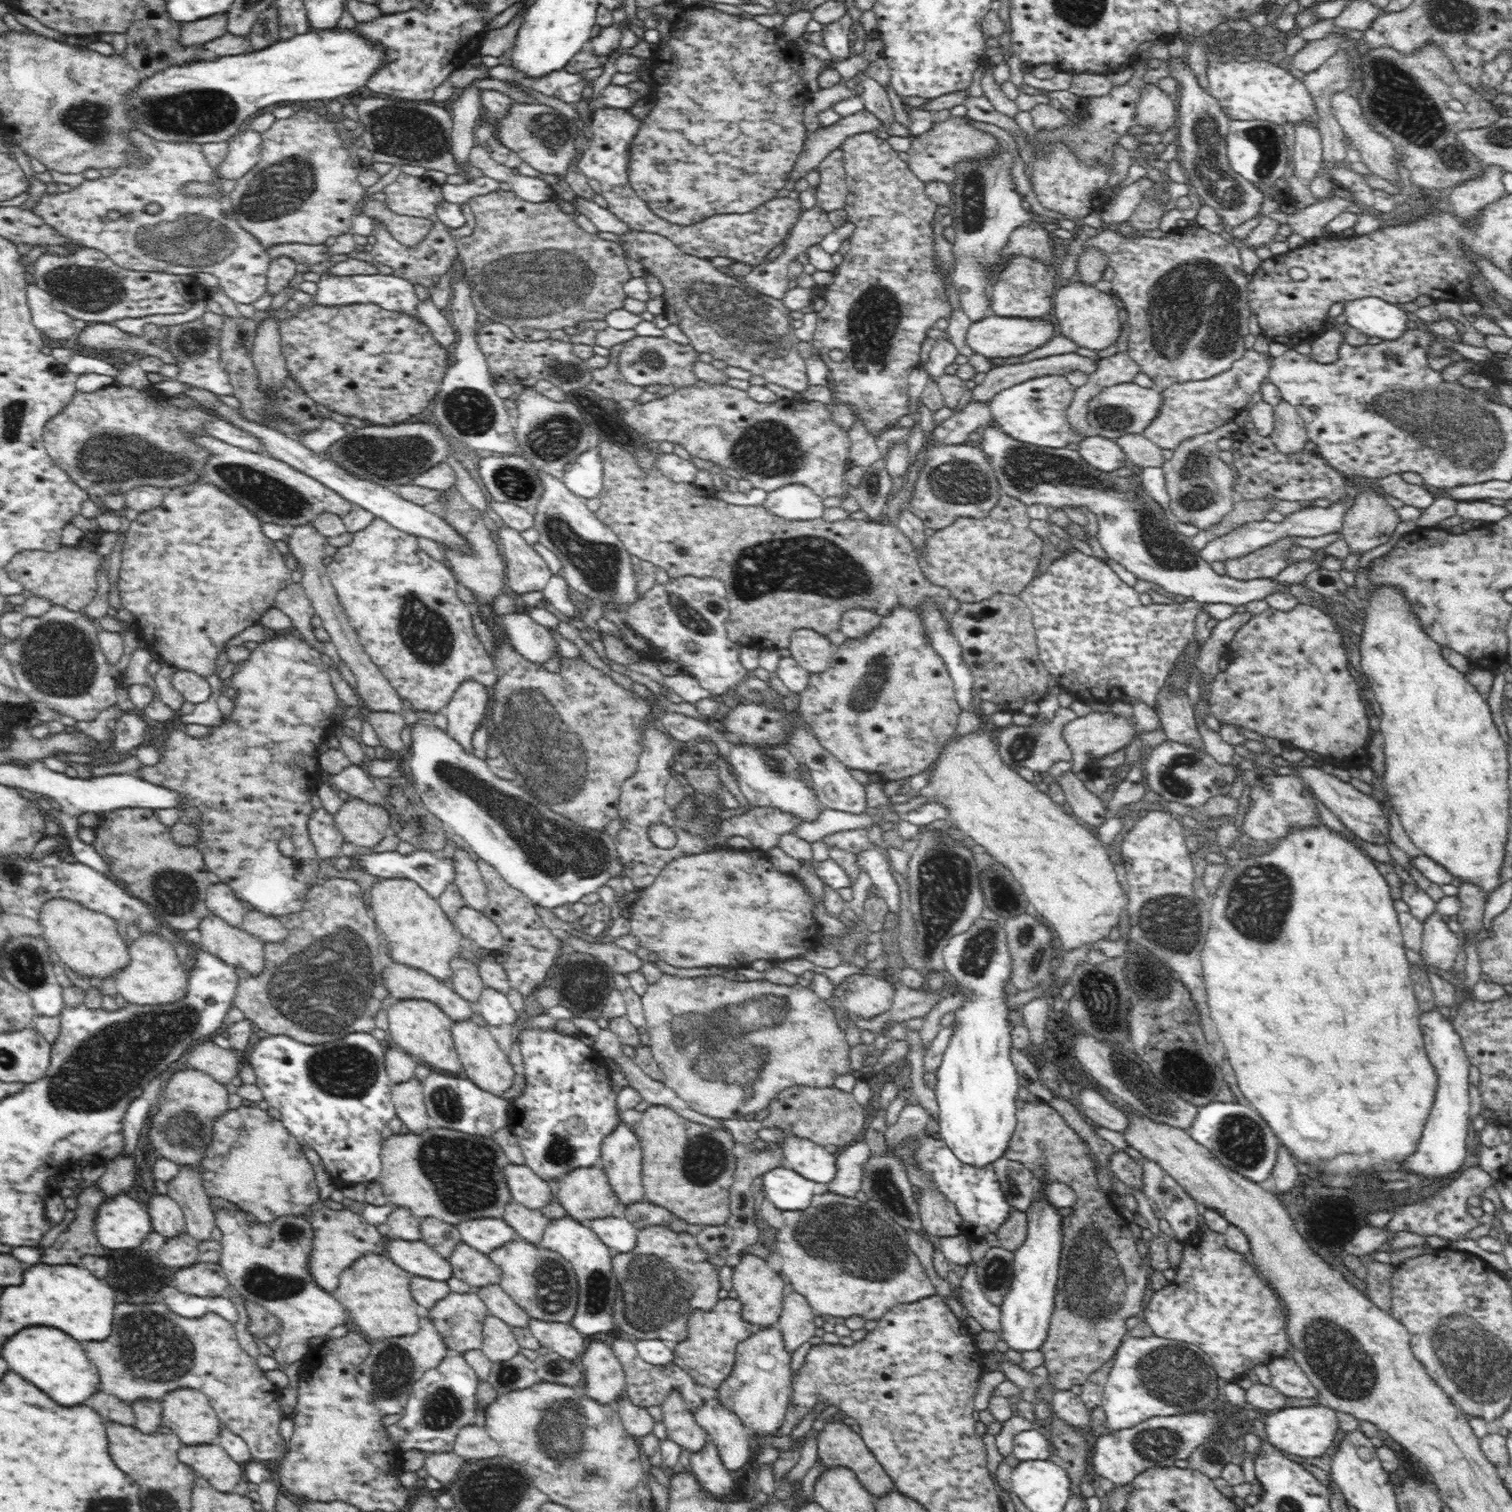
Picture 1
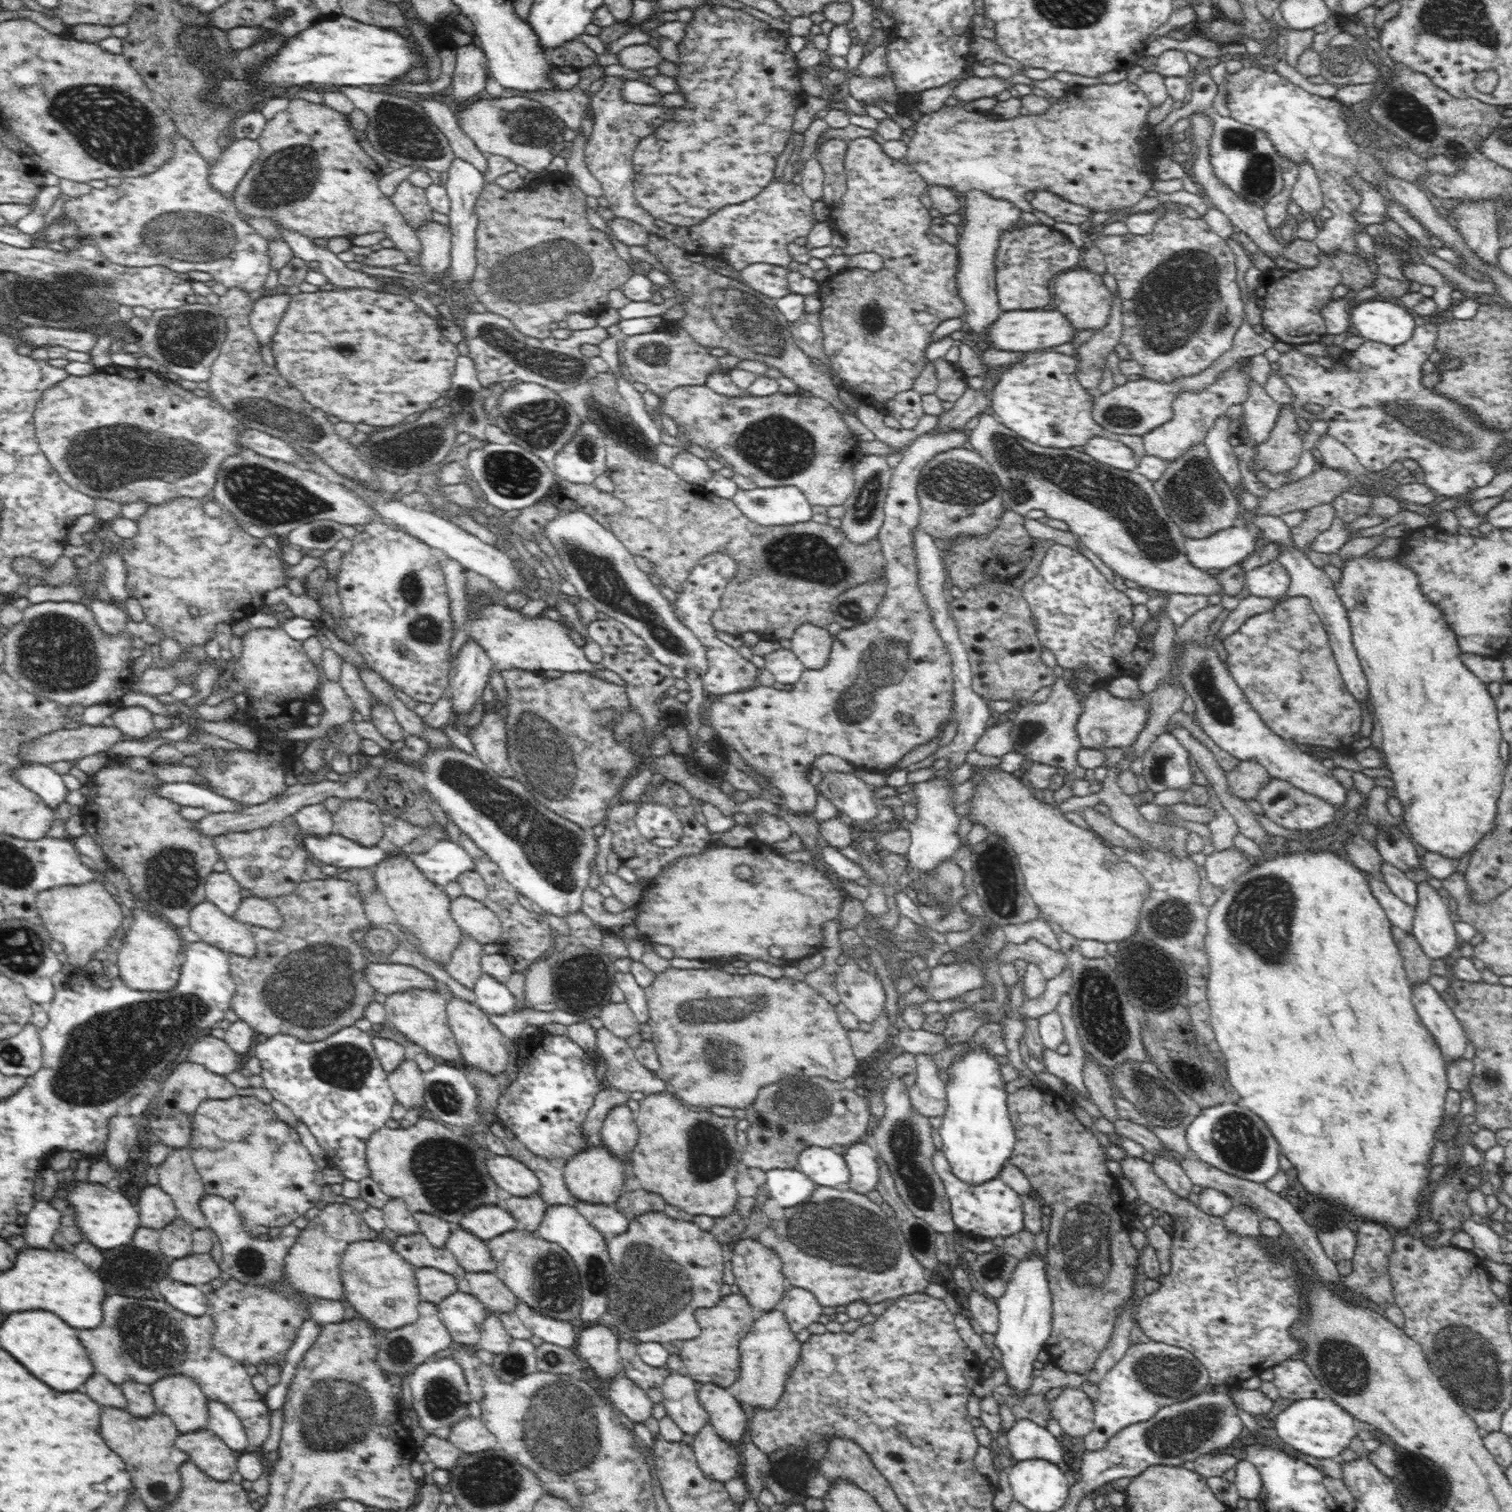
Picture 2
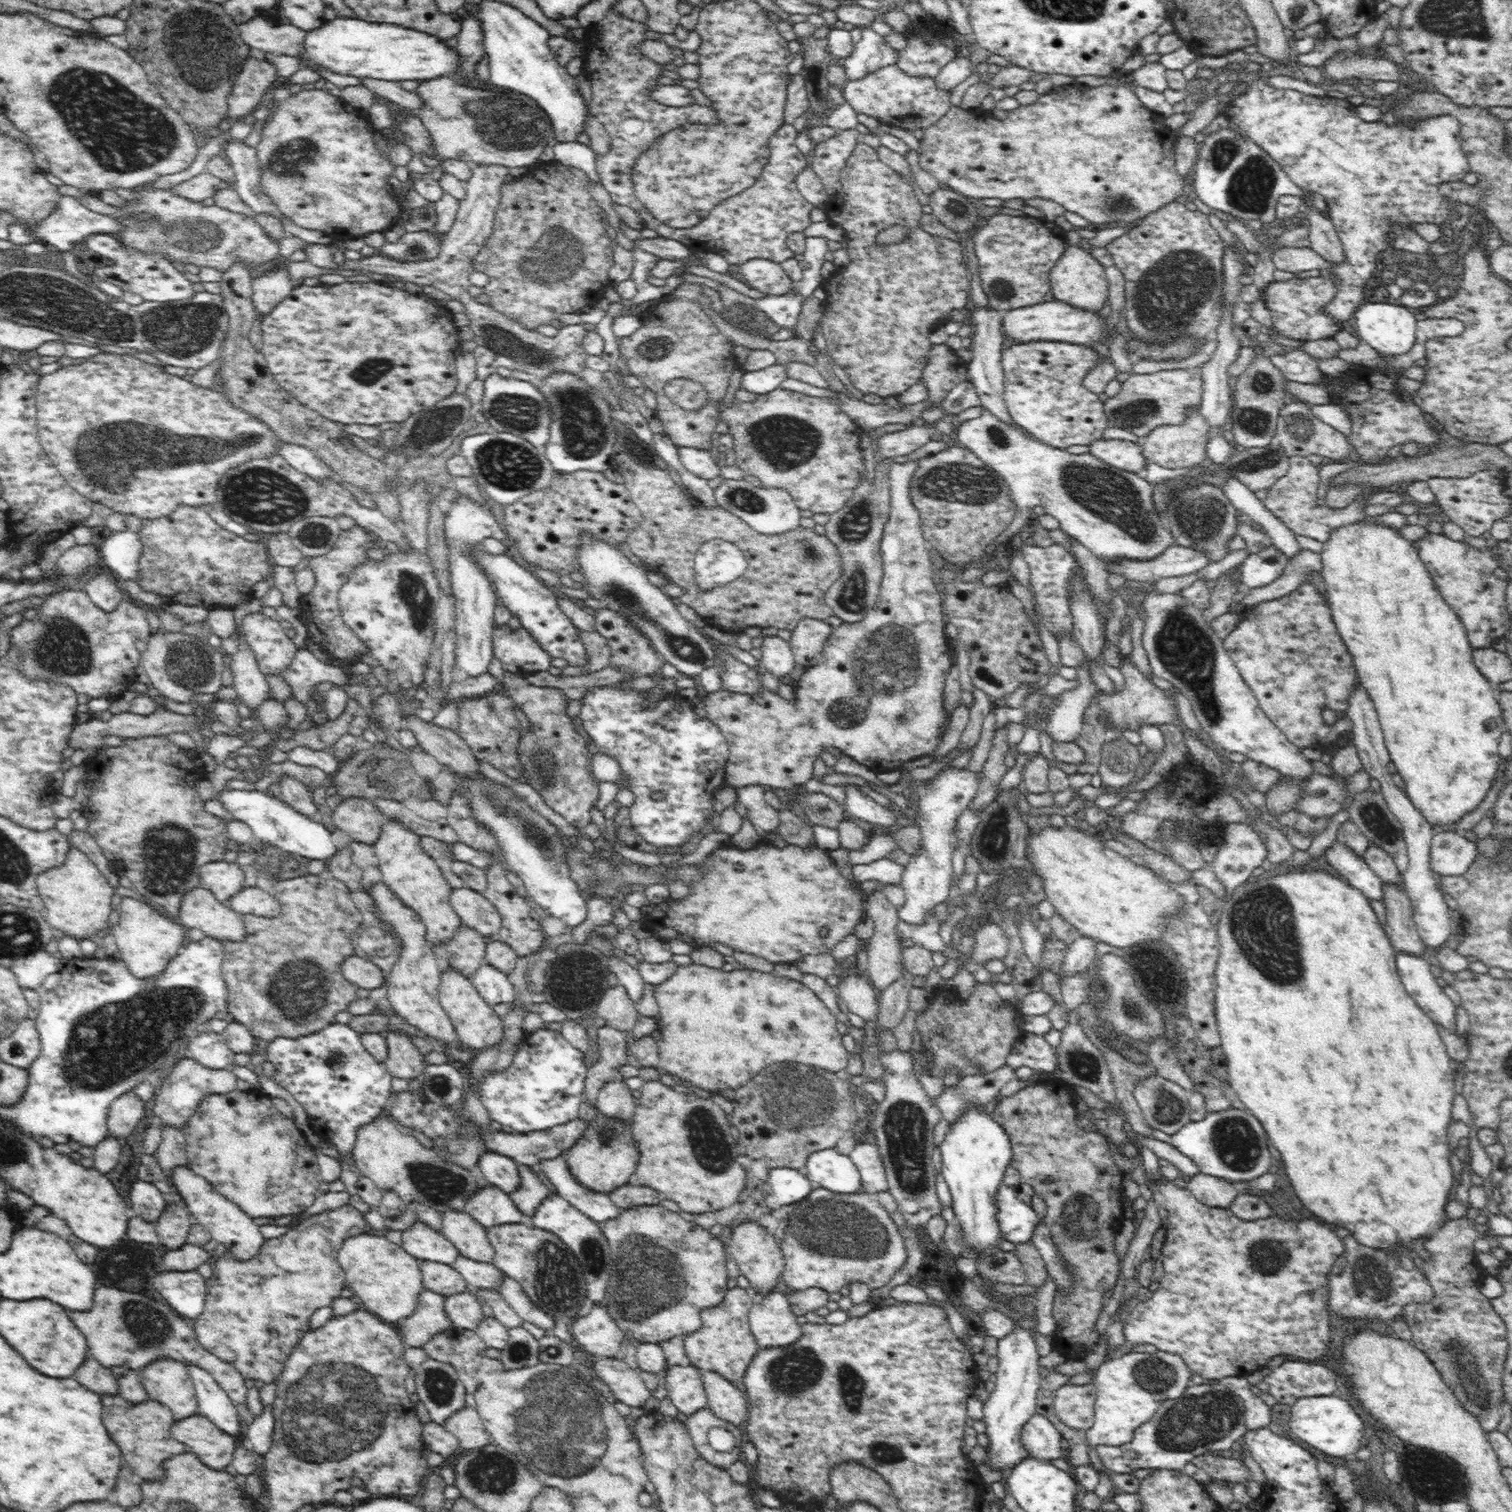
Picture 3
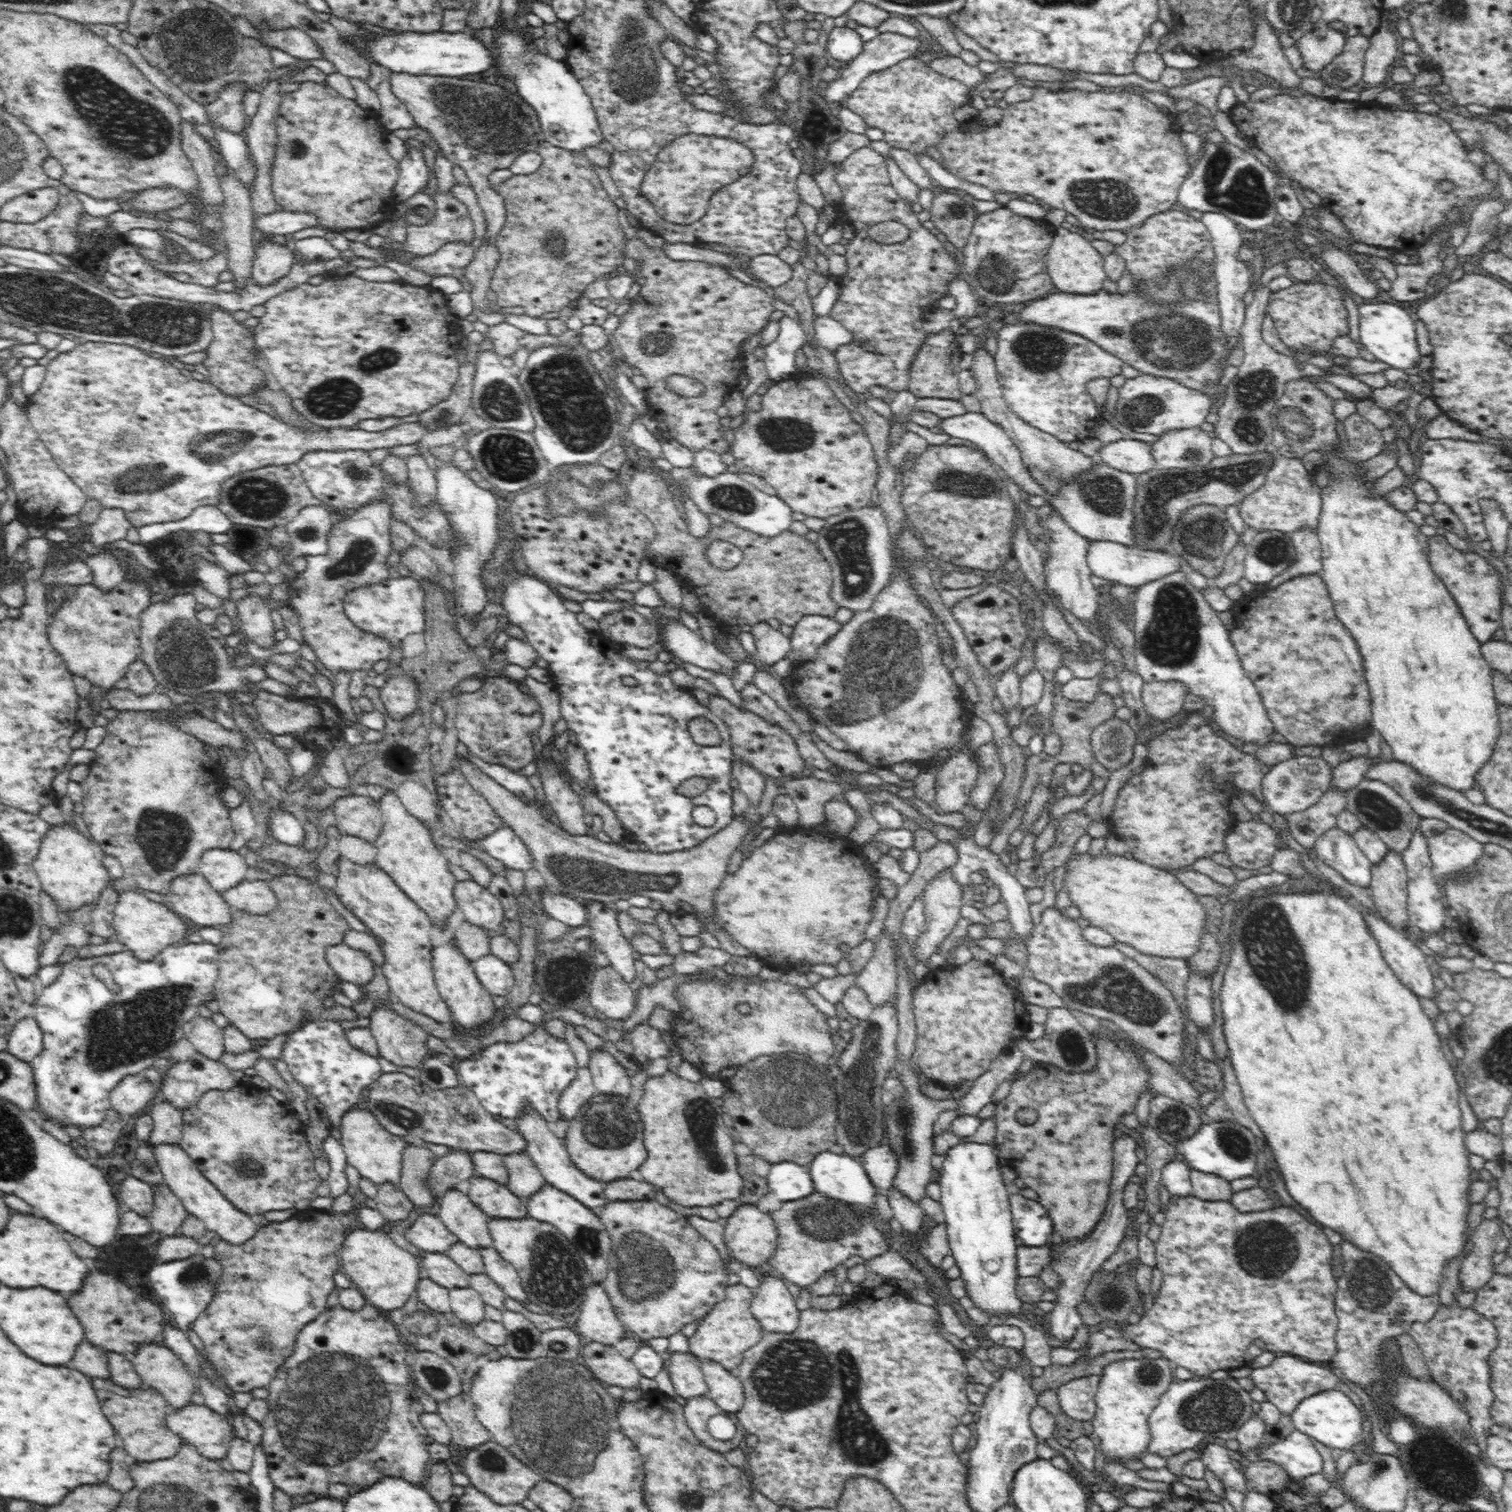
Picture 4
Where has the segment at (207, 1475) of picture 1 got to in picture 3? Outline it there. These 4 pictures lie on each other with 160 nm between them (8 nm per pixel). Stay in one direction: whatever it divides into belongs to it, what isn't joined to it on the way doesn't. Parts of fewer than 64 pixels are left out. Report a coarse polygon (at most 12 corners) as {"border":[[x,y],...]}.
{"border":[[198,1413],[176,1421],[174,1440],[213,1470],[233,1460],[234,1437]]}

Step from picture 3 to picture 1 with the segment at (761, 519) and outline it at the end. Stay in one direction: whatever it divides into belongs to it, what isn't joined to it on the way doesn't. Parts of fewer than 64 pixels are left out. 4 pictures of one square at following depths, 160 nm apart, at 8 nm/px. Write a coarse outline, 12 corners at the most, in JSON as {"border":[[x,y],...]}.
{"border":[[804,484],[768,492],[761,505],[788,520],[823,516],[824,498]]}

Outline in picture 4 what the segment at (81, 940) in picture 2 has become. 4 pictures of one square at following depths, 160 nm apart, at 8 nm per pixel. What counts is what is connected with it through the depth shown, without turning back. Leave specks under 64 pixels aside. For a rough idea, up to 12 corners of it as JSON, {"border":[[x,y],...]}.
{"border":[[52,826],[33,869],[61,914],[94,902],[110,873],[102,847]]}

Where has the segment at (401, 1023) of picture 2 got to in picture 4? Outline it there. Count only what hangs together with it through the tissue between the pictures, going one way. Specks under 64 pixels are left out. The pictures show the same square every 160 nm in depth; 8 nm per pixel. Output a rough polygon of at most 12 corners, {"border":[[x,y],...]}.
{"border":[[340,858],[340,902],[379,940],[403,1006],[441,1024],[428,915],[375,862]]}

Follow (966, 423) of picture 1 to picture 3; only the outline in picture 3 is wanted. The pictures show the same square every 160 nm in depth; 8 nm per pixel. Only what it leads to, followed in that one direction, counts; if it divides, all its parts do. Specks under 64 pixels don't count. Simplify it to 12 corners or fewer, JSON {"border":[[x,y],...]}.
{"border":[[891,462],[883,580],[862,620],[776,692],[702,699],[728,787],[813,778],[822,748],[875,773],[929,755],[946,616]]}

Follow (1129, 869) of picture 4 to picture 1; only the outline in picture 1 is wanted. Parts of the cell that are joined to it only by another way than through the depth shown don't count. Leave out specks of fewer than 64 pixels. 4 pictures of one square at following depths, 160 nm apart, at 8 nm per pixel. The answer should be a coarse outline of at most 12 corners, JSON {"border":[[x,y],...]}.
{"border":[[948,742],[919,792],[1010,869],[1063,950],[1128,895],[1107,849],[1012,771]]}

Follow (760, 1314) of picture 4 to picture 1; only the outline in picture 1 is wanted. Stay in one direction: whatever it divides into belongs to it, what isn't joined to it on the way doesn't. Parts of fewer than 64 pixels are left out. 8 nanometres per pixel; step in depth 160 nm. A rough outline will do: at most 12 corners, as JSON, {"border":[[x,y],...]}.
{"border":[[780,1330],[735,1348],[719,1406],[758,1436],[778,1434],[792,1394]]}

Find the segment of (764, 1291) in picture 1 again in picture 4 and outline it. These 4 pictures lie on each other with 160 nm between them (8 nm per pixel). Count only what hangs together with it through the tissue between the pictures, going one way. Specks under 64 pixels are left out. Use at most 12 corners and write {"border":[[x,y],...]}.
{"border":[[752,1203],[723,1221],[732,1260],[760,1273],[777,1245],[770,1213]]}

